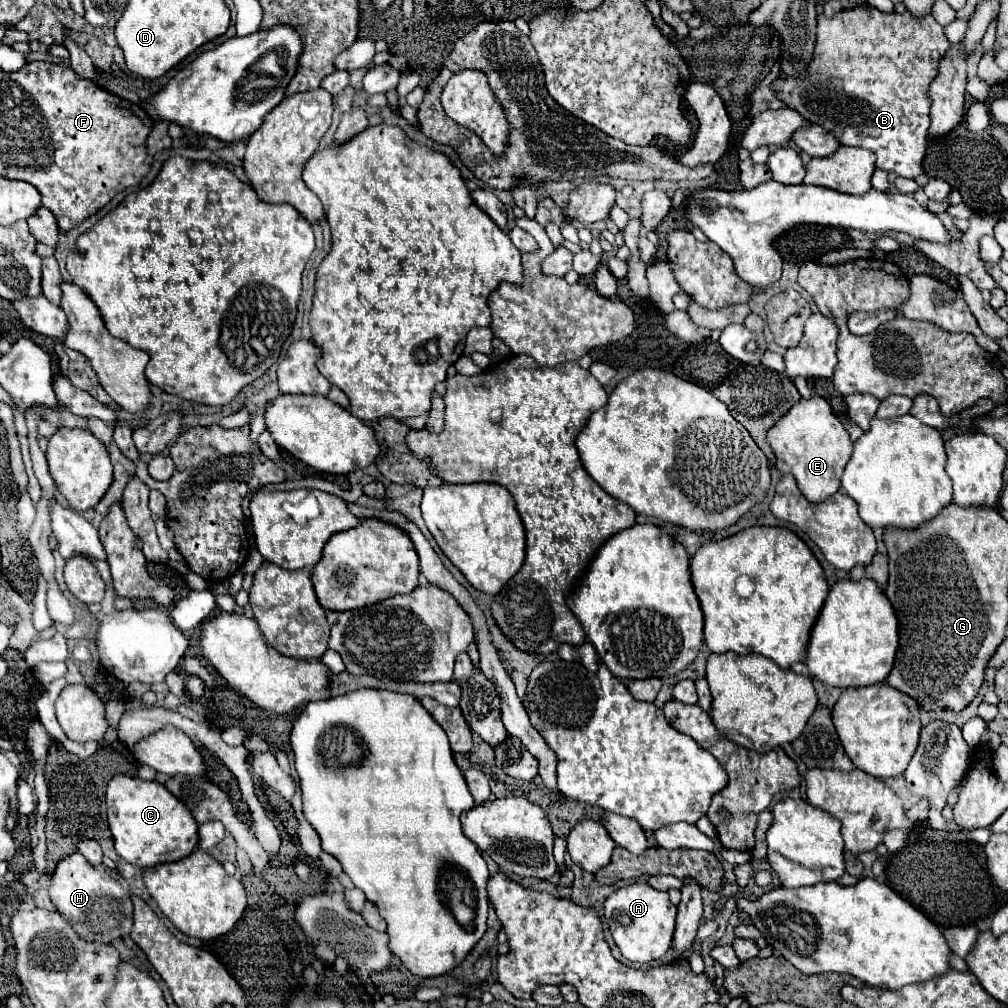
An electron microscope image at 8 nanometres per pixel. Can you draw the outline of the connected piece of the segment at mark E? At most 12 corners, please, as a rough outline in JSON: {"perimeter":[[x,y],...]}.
{"perimeter":[[824,398],[768,430],[808,502],[840,490],[852,440]]}

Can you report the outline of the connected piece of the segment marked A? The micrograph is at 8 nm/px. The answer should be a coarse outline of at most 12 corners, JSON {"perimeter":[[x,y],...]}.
{"perimeter":[[636,882],[610,894],[604,916],[630,962],[672,944],[676,906]]}

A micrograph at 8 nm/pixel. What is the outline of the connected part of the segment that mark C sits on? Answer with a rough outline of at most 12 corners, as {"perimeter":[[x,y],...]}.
{"perimeter":[[108,782],[116,852],[138,868],[190,856],[192,812],[158,782]]}

